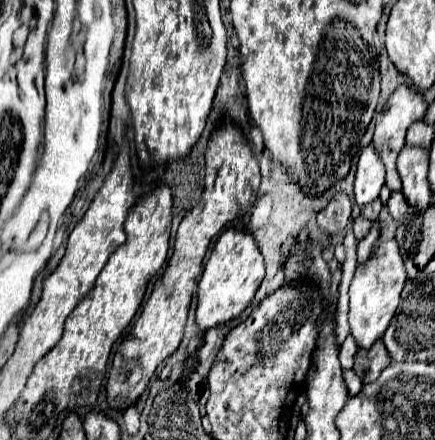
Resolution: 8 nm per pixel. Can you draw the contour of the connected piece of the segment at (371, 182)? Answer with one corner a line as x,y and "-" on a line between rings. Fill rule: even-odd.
373,147
363,149
359,163
357,163
357,175
355,175
355,187
353,197
357,205
373,203
379,197
381,187
385,185
385,169
375,153

